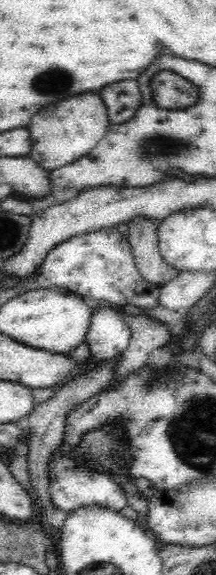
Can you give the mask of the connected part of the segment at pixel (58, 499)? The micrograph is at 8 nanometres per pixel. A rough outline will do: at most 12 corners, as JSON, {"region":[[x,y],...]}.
{"region":[[50,455],[52,504],[65,514],[86,505],[128,506],[121,484],[86,464]]}

